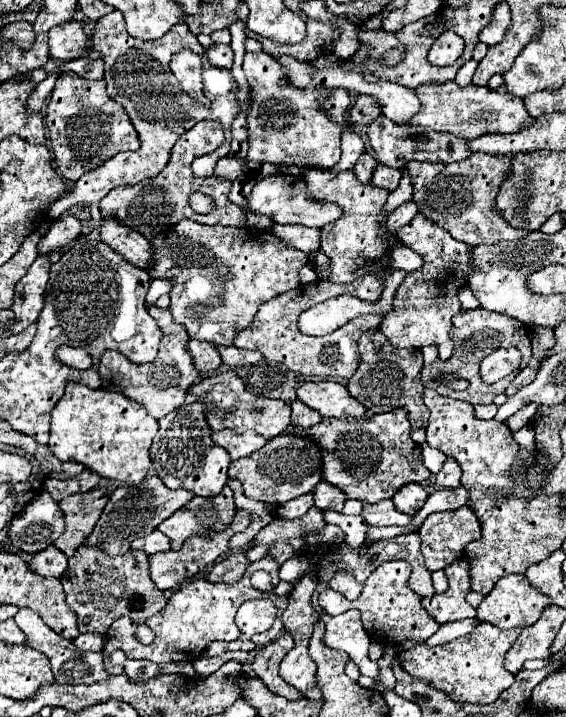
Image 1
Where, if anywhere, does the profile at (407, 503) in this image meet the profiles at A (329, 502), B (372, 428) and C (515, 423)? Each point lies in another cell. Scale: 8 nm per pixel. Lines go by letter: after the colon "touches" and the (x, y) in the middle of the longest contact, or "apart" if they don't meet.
A: apart
B: touches (406, 484)
C: apart

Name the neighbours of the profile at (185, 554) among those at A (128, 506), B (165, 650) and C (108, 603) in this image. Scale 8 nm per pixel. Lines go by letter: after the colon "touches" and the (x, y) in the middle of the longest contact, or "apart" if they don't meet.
A: apart
B: touches (183, 583)
C: touches (149, 569)

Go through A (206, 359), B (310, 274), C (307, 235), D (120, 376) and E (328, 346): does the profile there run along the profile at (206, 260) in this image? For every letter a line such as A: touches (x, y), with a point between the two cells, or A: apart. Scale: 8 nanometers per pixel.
A: touches (204, 341)
B: touches (298, 272)
C: touches (288, 243)
D: touches (177, 323)
E: touches (259, 307)

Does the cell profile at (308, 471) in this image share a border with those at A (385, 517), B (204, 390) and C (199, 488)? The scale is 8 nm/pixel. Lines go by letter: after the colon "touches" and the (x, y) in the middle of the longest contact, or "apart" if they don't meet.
A: apart
B: touches (277, 435)
C: touches (228, 469)

